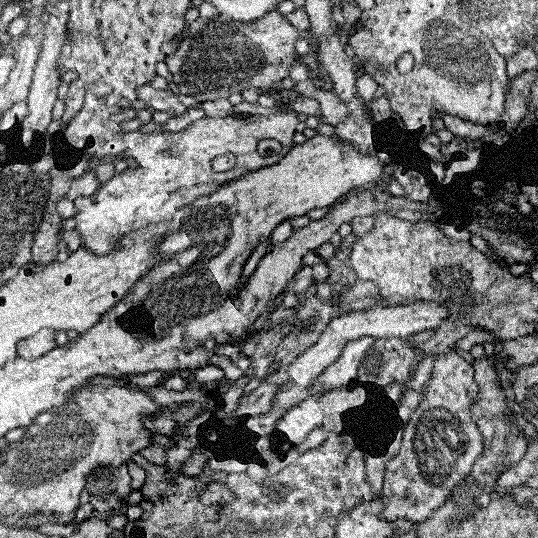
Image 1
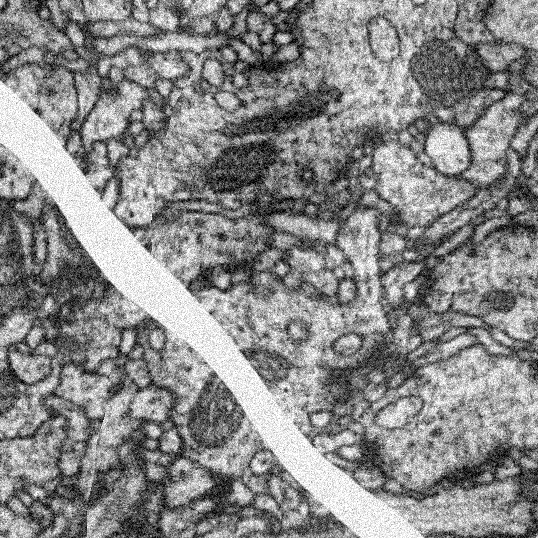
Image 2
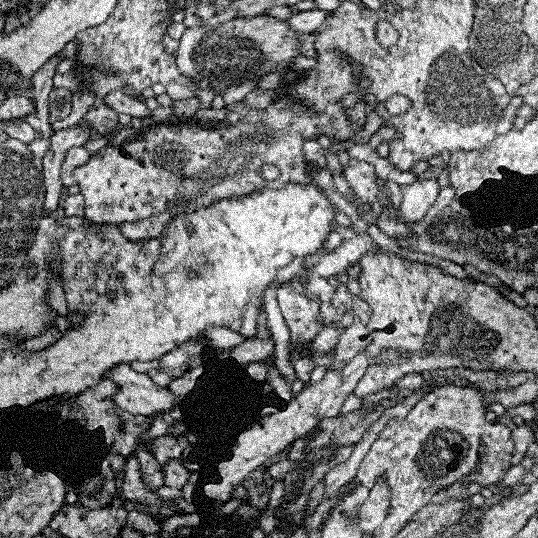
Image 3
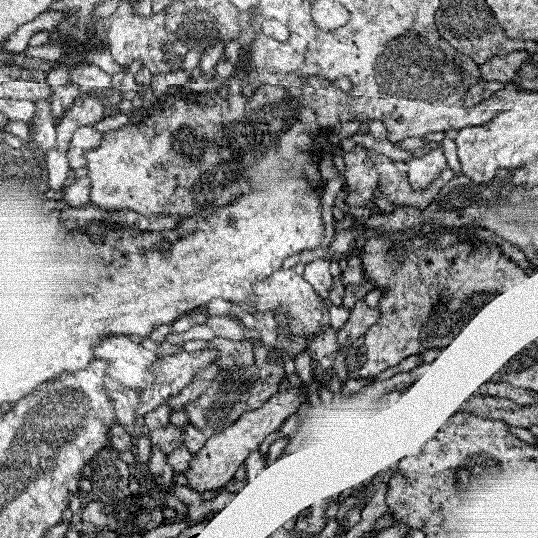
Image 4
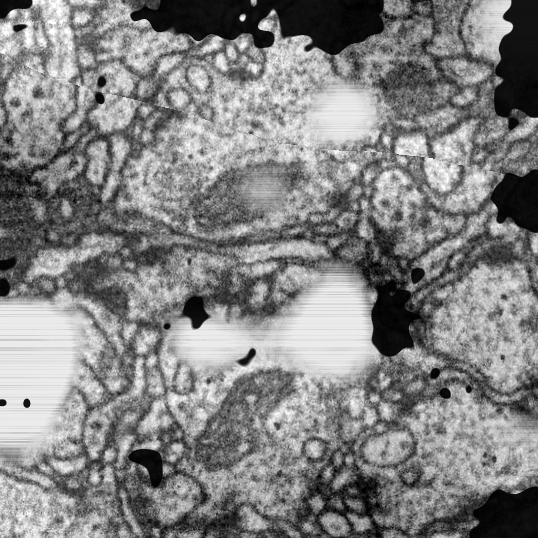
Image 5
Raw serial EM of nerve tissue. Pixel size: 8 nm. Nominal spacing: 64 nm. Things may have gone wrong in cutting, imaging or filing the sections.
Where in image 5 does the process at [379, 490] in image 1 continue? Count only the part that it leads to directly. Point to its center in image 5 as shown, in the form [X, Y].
[337, 526]

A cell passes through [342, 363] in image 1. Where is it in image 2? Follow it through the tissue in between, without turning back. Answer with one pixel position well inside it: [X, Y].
[507, 278]

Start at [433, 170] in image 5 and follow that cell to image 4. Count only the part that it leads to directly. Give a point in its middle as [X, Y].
[423, 170]

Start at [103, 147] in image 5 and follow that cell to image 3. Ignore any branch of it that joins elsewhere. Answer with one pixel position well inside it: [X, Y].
[78, 156]

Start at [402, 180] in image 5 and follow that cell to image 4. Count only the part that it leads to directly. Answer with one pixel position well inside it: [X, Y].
[393, 185]

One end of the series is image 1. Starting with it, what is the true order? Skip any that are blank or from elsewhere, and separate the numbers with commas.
1, 3, 4, 2, 5

